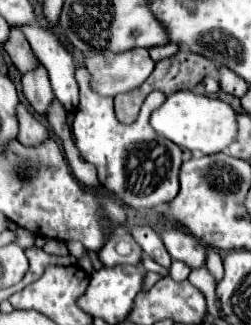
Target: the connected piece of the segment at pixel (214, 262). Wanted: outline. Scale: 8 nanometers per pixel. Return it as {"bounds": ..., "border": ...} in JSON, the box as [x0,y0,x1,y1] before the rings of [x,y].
{"bounds":[205,249,223,283],"border":[[[209,249],[207,265],[205,265],[205,267],[207,267],[207,269],[209,269],[209,273],[213,275],[215,283],[219,283],[219,281],[221,281],[221,277],[223,277],[223,261],[221,261],[221,255],[219,255],[219,253],[215,253],[215,249]]]}

